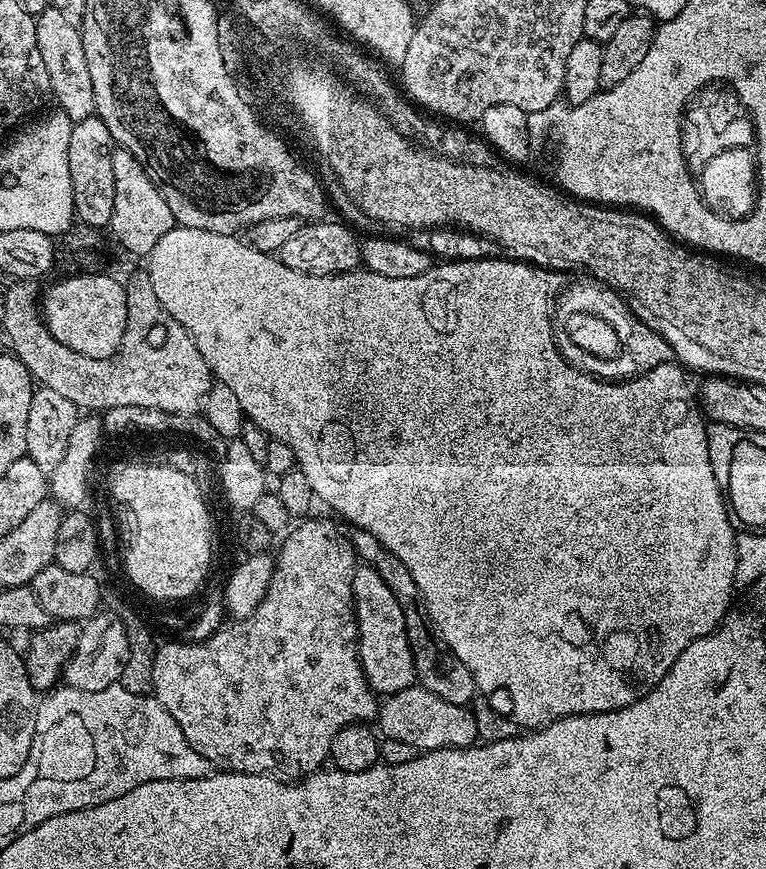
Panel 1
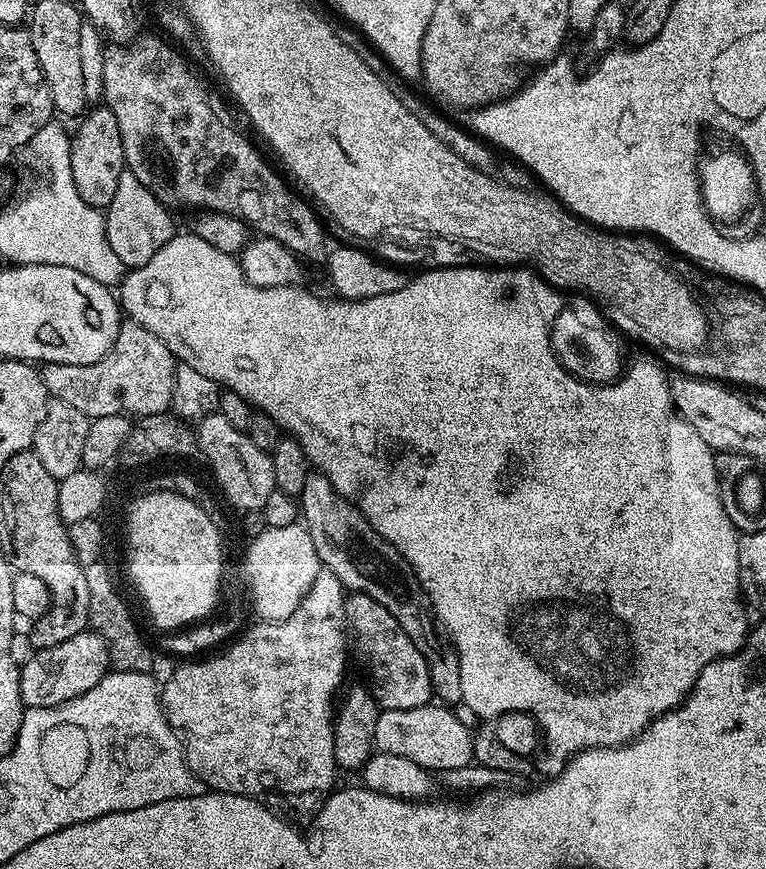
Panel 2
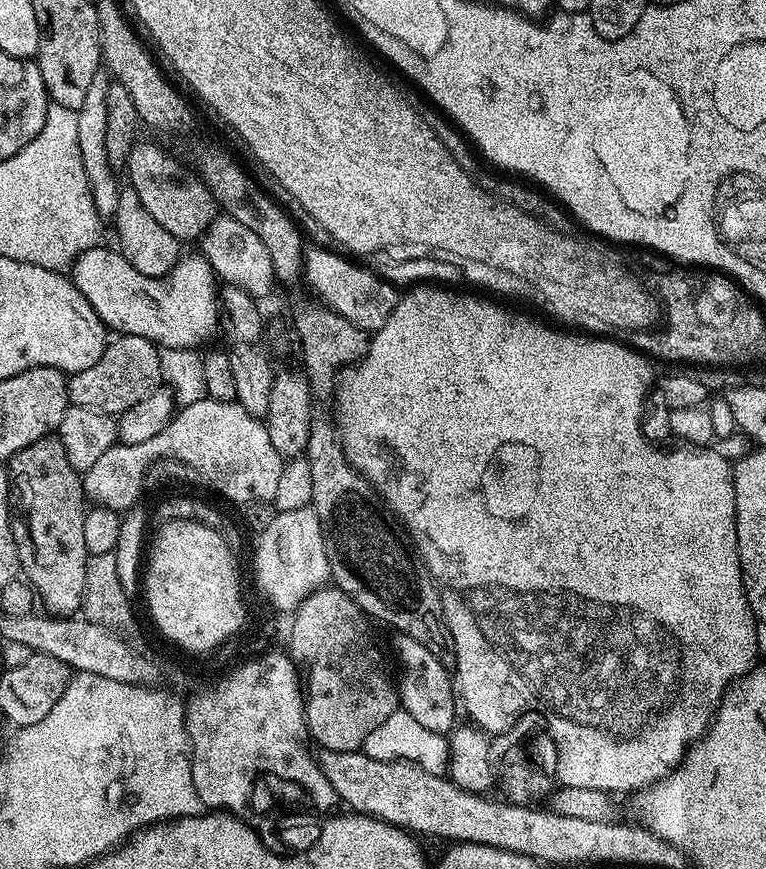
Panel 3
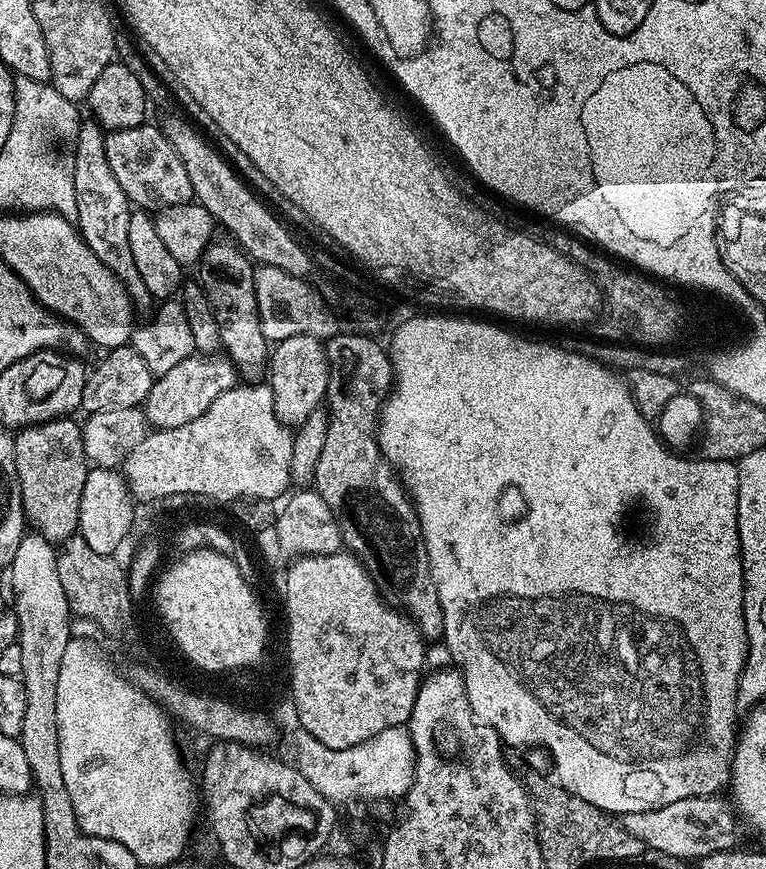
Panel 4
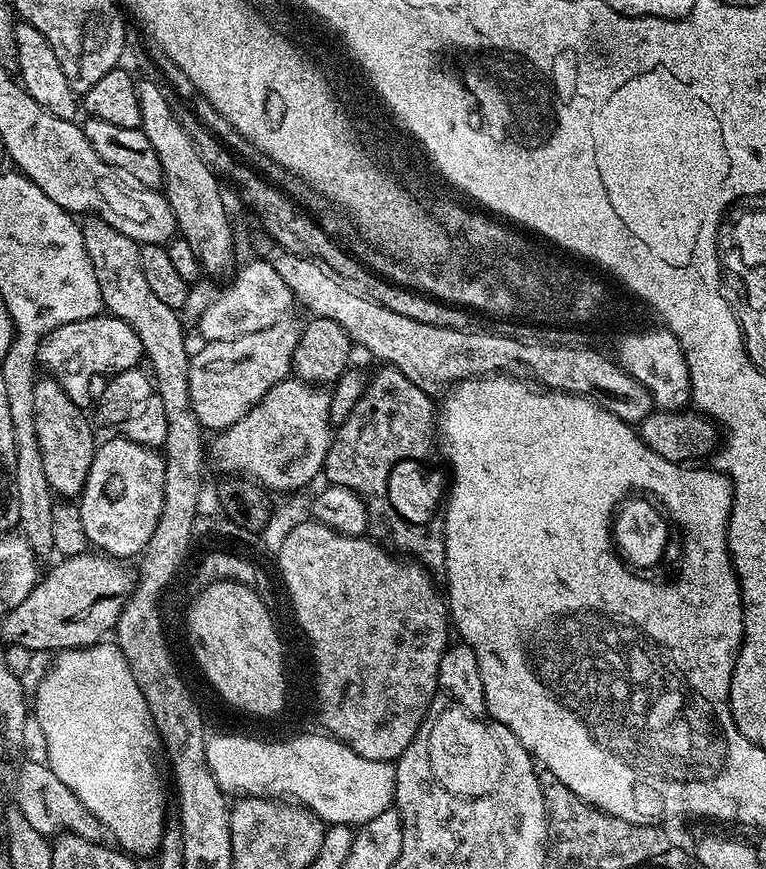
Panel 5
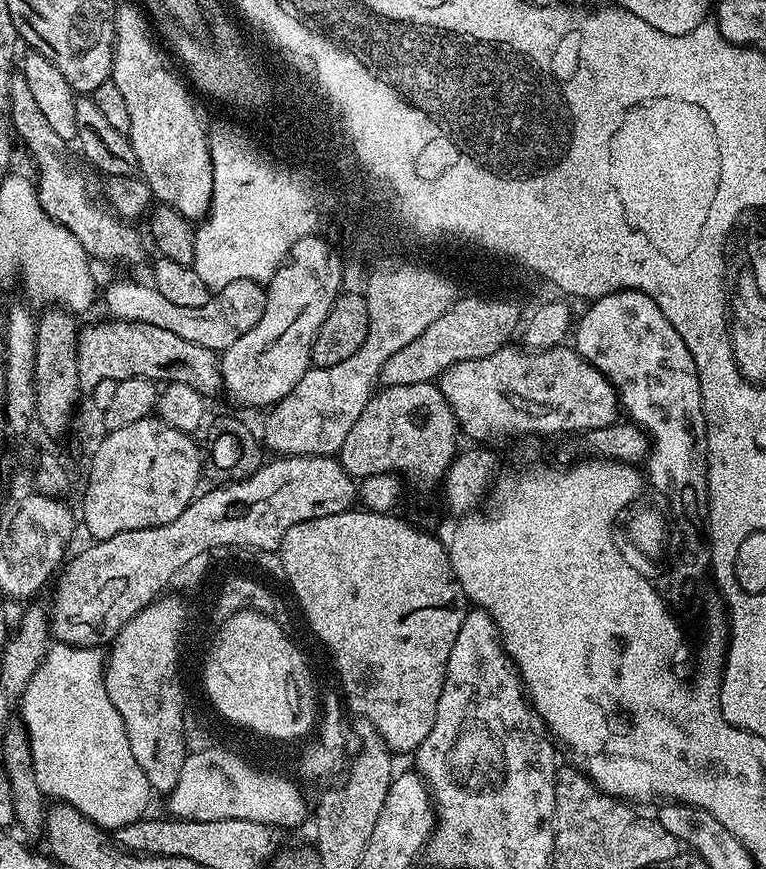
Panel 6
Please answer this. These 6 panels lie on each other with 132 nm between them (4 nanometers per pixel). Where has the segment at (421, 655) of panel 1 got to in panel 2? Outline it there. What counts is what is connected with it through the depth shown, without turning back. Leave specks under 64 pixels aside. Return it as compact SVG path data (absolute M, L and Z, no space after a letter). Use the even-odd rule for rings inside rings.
M315 470L309 471L306 478L306 486L300 491L298 497L299 515L306 525L310 538L314 538L314 550L318 550L318 558L321 565L349 593L358 593L374 598L375 602L384 606L397 619L398 625L410 636L414 646L420 648L420 652L429 666L430 686L432 695L441 705L456 706L462 701L462 670L458 662L458 654L455 648L445 646L445 648L436 648L436 632L438 633L438 624L434 619L434 613L431 604L428 602L428 596L424 592L423 586L418 582L418 578L409 569L408 564L402 558L402 554L392 543L383 538L378 538L378 530L370 526L366 521L362 524L362 515L359 510L338 490L320 472Z

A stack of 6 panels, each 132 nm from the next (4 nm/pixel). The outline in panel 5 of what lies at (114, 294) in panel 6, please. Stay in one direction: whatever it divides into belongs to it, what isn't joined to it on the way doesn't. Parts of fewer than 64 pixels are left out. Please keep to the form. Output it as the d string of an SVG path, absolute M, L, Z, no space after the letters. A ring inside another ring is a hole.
M252 258L249 264L239 268L240 265L227 281L229 284L220 293L217 291L213 295L206 312L199 318L201 341L233 340L254 334L258 330L266 330L266 326L274 326L274 322L289 315L288 307L293 307L294 297L290 286L286 286L286 282L278 278L278 270L274 270L274 266L270 266L267 260Z

